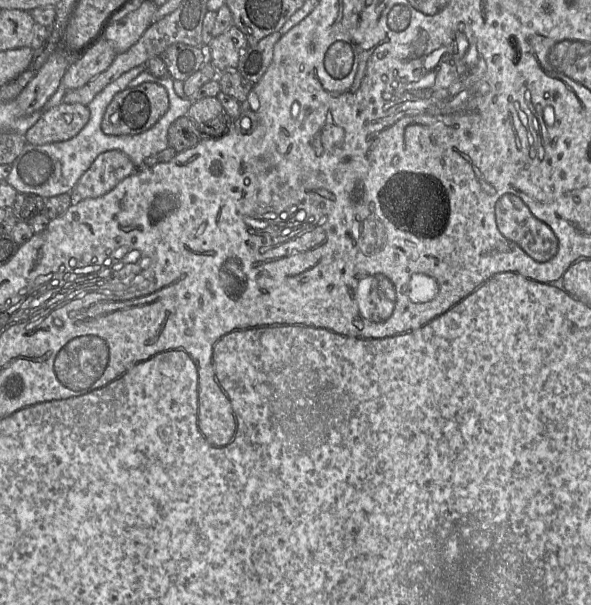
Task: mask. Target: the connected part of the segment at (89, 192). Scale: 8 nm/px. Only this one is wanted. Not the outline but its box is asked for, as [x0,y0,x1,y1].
[70,150,136,201]

